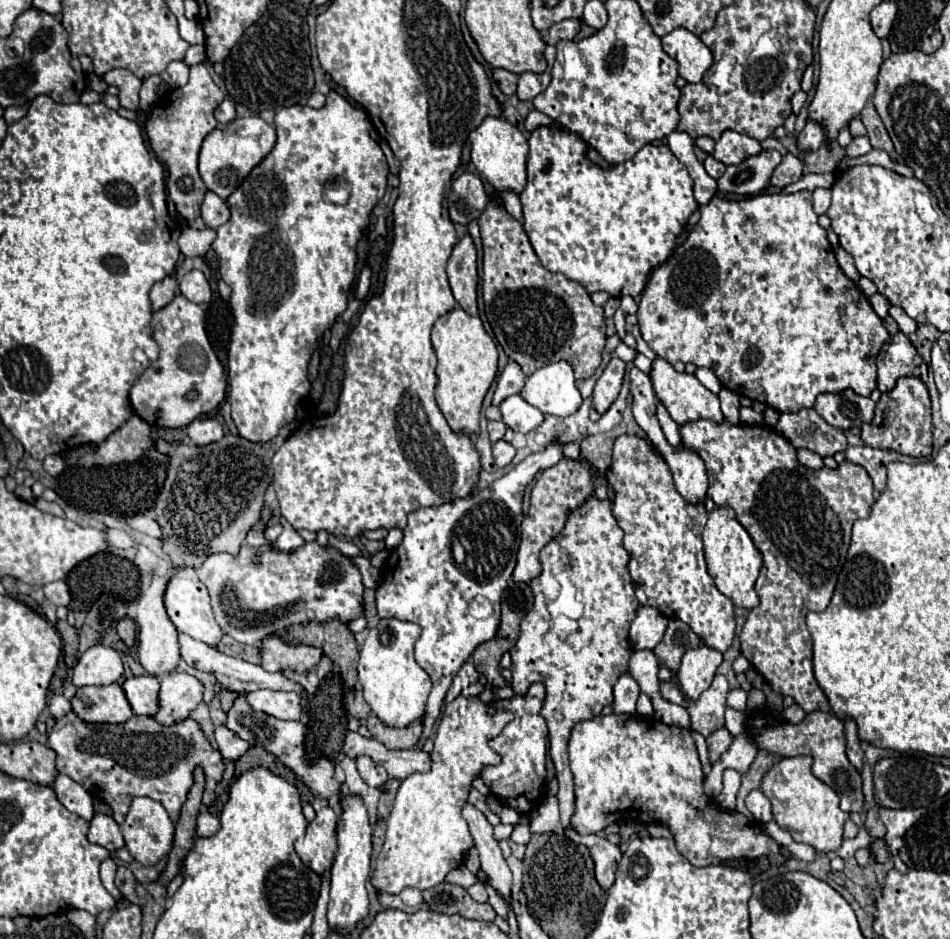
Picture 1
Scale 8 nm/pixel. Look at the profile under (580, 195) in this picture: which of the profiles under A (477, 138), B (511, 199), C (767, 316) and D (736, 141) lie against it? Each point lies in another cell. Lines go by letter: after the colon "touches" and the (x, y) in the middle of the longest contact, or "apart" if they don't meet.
A: touches (526, 165)
B: touches (521, 207)
C: touches (658, 266)
D: apart

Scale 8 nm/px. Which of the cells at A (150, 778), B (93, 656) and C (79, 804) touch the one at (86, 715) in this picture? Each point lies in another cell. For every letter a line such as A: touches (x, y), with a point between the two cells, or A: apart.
A: touches (99, 723)
B: touches (98, 685)
C: apart

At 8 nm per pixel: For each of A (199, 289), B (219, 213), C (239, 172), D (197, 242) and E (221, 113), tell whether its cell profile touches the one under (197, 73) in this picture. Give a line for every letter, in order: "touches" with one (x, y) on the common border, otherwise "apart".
A: apart
B: touches (200, 210)
C: touches (198, 158)
D: touches (195, 228)
E: touches (214, 110)

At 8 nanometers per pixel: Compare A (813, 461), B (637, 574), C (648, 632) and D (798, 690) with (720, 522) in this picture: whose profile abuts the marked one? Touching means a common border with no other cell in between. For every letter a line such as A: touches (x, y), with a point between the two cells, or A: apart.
A: apart
B: touches (707, 566)
C: apart
D: touches (753, 544)

